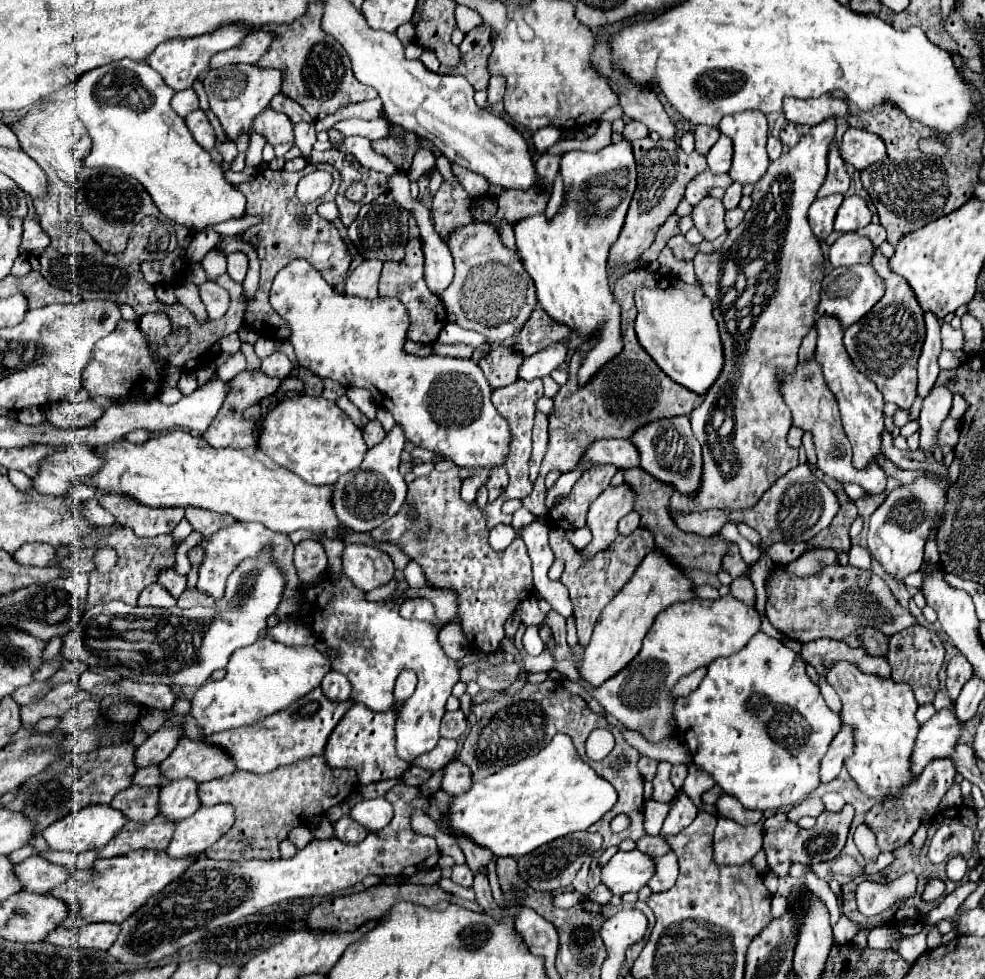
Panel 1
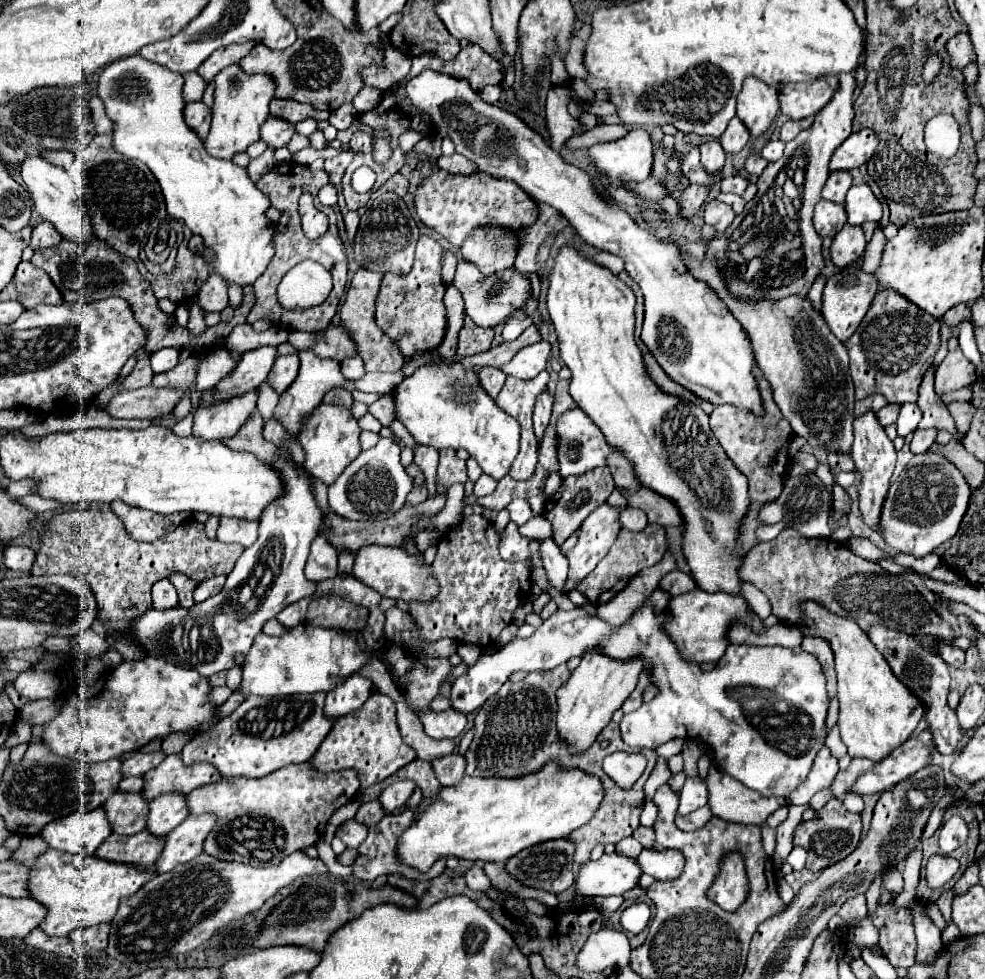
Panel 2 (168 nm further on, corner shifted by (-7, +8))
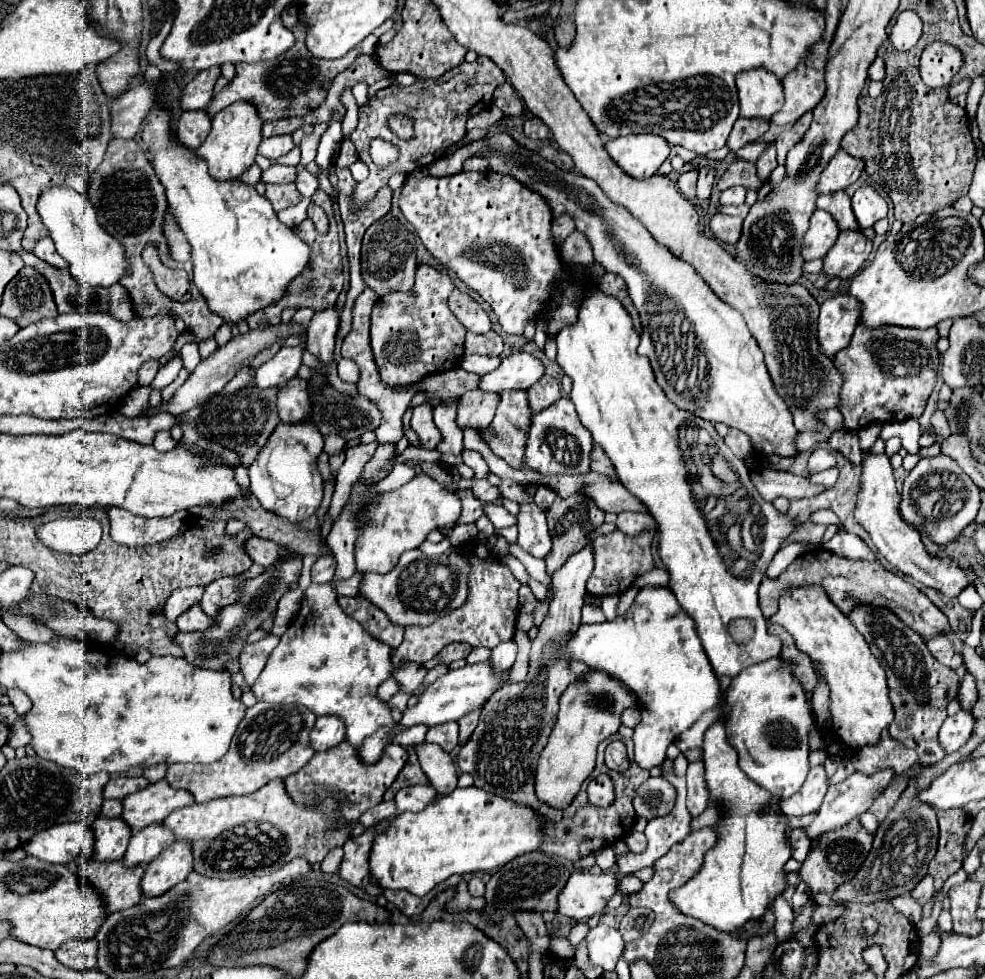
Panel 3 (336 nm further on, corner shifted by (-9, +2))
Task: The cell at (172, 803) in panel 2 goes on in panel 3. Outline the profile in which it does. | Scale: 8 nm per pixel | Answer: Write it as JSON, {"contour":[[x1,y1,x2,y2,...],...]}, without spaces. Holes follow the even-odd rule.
{"contour":[[151,824,151,826,147,826,141,832,135,832,131,836,131,842,129,842,127,852,121,858,121,862,125,868,147,866,171,842,173,842,173,832,169,832,163,824]]}

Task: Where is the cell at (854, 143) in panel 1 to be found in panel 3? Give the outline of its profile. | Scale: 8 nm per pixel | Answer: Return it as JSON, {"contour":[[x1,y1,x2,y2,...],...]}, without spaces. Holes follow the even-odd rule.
{"contour":[[837,150,837,154,829,160,825,170,821,172,817,192,833,194,849,188,863,172,863,162,859,158,849,156,845,150]]}

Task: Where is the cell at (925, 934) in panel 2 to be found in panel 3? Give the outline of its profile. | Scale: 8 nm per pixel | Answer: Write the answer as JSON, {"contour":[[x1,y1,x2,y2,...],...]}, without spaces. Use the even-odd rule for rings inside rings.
{"contour":[[931,932,931,934,923,936,921,938,921,956,933,958,937,954,937,950,939,950,939,942,941,942,939,932]]}

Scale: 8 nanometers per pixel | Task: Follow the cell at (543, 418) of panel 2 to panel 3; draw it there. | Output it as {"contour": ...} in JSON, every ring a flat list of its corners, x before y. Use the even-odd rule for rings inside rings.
{"contour":[[543,374,529,390,527,390,527,394,529,394,529,406,531,406,531,410,533,412,541,412,541,410,545,410,547,406,551,406,551,404,555,404,559,398,561,398,561,386,559,386,559,382,553,378,553,376,549,376,549,374]]}

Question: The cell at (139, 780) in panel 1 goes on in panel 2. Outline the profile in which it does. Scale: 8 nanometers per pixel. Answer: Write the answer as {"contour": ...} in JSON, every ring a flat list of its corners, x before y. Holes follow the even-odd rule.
{"contour":[[127,776,119,784,121,792,141,792,143,790,143,776]]}

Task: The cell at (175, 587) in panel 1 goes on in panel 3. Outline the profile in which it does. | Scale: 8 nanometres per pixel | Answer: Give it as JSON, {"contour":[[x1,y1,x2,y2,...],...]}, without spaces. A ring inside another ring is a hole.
{"contour":[[191,606,185,614,177,618,177,626,181,632,193,632,193,630,207,630,211,626,211,618,201,610,201,606]]}

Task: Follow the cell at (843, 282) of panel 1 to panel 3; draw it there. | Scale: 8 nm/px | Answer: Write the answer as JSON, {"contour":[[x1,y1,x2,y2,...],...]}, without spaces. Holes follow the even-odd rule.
{"contour":[[845,294,829,298,821,306,817,340,821,344,821,352,827,358,833,358,839,350,843,350,849,344,851,334,857,326,859,314,861,314,861,302]]}

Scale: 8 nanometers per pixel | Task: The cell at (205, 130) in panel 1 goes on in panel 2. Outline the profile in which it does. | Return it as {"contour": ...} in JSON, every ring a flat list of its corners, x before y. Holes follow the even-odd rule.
{"contour":[[191,102,185,106,183,114,185,114,185,122,199,134,201,140,205,140,209,134,211,110,203,102]]}

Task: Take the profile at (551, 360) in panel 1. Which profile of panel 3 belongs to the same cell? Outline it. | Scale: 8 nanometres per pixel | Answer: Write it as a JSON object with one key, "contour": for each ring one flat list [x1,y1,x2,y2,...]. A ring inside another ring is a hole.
{"contour":[[517,352,503,358,497,370,483,374,479,388,493,394,501,394,505,390,529,390,543,376,543,372,545,368,535,356]]}

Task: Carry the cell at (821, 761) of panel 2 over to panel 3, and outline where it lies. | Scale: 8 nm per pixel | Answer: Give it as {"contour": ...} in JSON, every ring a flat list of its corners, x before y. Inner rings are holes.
{"contour":[[815,766,809,770,805,784,801,786,801,790,797,794,793,794,791,798,781,802,781,810,787,816,805,816,805,814,813,814,819,810,823,796,827,792,827,778,825,778,825,768,823,766]]}

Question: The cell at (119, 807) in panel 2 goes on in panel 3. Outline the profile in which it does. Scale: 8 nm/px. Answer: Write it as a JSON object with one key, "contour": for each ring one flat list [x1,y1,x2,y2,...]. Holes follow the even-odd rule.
{"contour":[[97,818,93,824,93,834,95,834,95,848,91,854,91,860,99,860,99,862,111,862,111,860,121,860,129,838,133,836,133,832,129,830,129,826,117,818]]}

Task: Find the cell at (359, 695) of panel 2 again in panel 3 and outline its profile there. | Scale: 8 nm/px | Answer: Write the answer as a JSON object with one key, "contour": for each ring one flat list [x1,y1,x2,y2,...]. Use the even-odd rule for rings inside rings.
{"contour":[[321,716,321,718,317,718,309,740,311,740,311,746,315,752,331,750,345,740,345,724,337,716,335,718]]}

